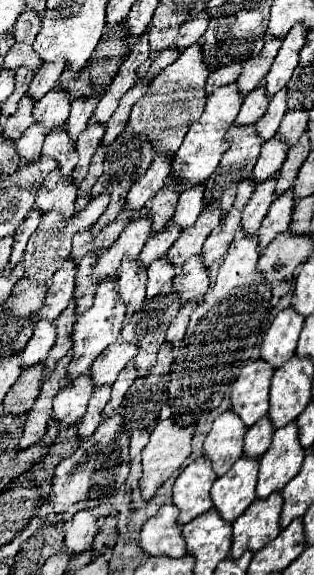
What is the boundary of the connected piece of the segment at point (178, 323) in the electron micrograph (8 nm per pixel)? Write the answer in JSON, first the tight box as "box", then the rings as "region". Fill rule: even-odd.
{"box":[167,300,197,346],"region":[[[191,300],[191,302],[187,302],[187,304],[181,306],[179,314],[177,314],[177,316],[173,318],[173,322],[169,324],[169,330],[167,330],[167,344],[175,346],[175,344],[183,338],[183,334],[185,334],[185,330],[187,330],[187,324],[189,324],[189,316],[193,314],[195,306],[197,306],[197,300]]]}

